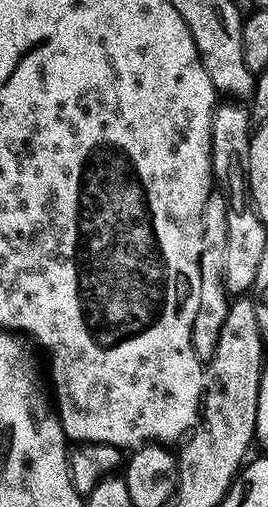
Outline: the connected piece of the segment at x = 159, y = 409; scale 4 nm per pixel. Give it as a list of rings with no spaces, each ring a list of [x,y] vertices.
[[[72,292],[68,296],[62,296],[64,300],[60,300],[60,306],[50,306],[48,310],[40,310],[40,318],[44,320],[40,324],[32,326],[20,320],[20,326],[17,329],[19,333],[30,337],[36,334],[33,343],[37,345],[44,342],[44,350],[50,354],[50,380],[54,383],[54,396],[56,401],[56,411],[58,418],[62,422],[62,428],[65,429],[67,437],[74,442],[85,442],[88,444],[111,444],[116,449],[137,450],[143,446],[170,446],[173,440],[181,441],[187,434],[197,427],[200,419],[200,409],[202,407],[203,387],[204,387],[204,364],[200,362],[200,356],[197,351],[191,356],[150,356],[150,332],[146,332],[146,336],[138,336],[138,340],[130,340],[130,344],[122,344],[122,348],[114,348],[114,352],[102,352],[102,348],[94,348],[94,344],[90,344],[90,336],[86,336],[86,332],[82,332],[82,320],[78,320],[78,292]]]

